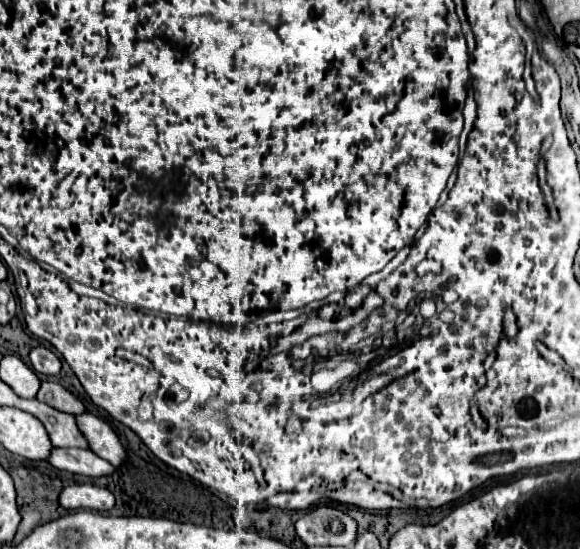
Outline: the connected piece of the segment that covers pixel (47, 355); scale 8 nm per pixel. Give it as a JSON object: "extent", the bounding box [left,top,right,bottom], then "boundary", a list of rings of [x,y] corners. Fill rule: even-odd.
{"extent":[29,347,61,377],"boundary":[[[35,347],[35,349],[29,353],[29,361],[31,361],[35,373],[39,373],[39,375],[55,377],[55,375],[59,375],[59,371],[61,371],[61,361],[59,361],[59,357],[57,357],[53,351],[45,349],[45,347]]]}

